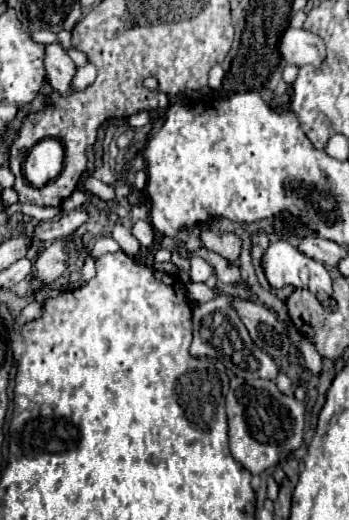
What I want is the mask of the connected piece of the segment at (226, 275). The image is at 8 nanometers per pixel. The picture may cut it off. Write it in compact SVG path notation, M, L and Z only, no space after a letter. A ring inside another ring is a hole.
M199 248L199 250L191 252L191 254L201 256L203 260L207 260L207 262L215 268L217 278L219 278L219 282L221 282L221 284L235 284L235 286L241 286L241 288L249 288L249 286L243 282L243 278L241 278L241 272L239 272L239 266L237 266L237 264L227 262L223 256L215 254L215 252L207 250L207 248Z

